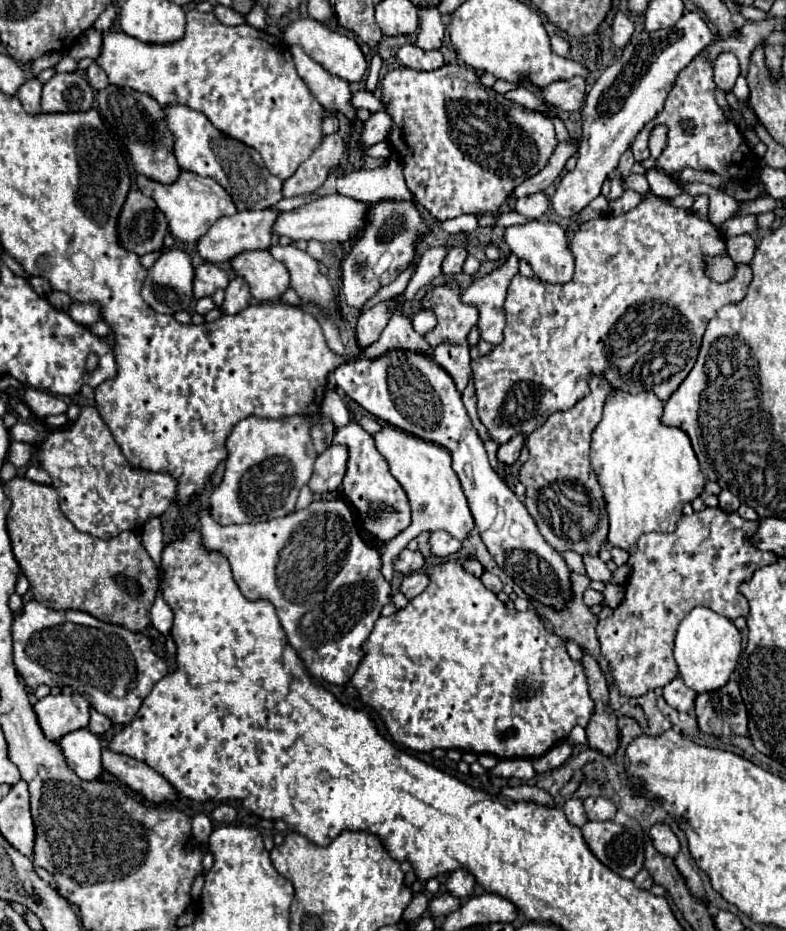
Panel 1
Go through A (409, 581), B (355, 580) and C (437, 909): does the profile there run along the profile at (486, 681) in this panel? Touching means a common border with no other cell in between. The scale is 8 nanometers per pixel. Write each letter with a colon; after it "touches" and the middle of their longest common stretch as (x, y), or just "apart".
A: touches (425, 587)
B: touches (362, 650)
C: apart

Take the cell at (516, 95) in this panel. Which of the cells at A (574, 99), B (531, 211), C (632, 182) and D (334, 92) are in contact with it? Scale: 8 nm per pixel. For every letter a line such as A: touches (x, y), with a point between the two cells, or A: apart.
A: touches (546, 102)
B: apart
C: apart
D: apart

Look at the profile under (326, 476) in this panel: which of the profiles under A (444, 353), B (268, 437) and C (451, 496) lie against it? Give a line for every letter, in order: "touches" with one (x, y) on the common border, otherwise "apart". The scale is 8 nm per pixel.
A: apart
B: touches (312, 469)
C: apart

